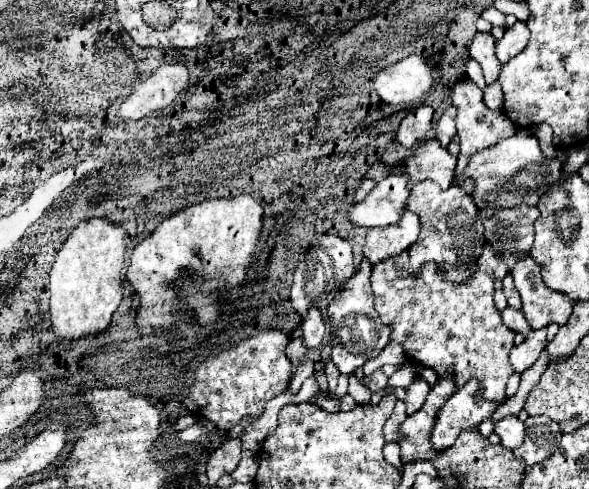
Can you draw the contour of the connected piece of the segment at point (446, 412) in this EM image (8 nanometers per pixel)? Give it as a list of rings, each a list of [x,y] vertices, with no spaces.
[[[470,380],[438,412],[436,426],[430,438],[434,448],[450,448],[462,430],[472,430],[480,426],[480,422],[490,418],[496,408],[498,404],[492,404],[480,396],[478,380]]]

